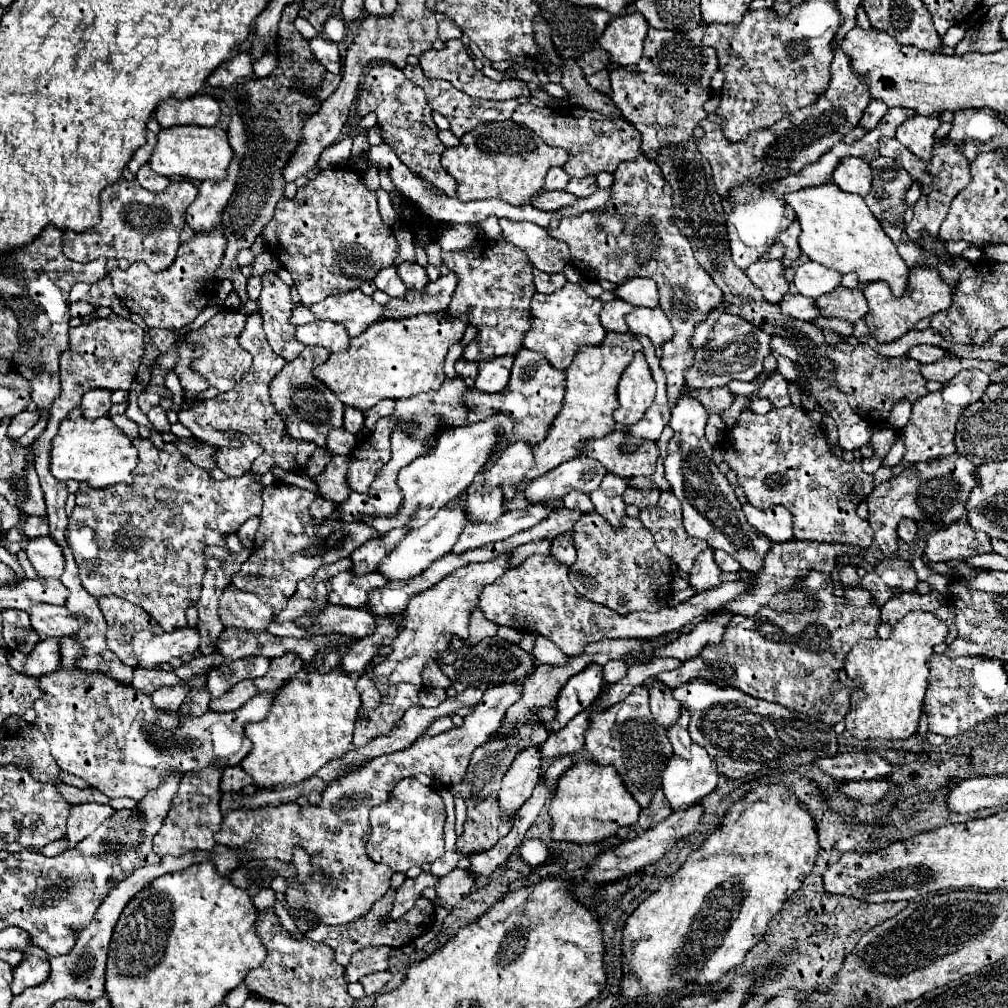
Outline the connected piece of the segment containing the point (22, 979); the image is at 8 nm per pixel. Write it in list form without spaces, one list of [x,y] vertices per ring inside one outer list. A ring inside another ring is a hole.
[[[27,955],[21,961],[21,965],[15,967],[11,989],[13,989],[15,995],[19,995],[29,987],[41,985],[43,981],[47,981],[47,977],[49,977],[49,961],[43,961],[39,957]]]

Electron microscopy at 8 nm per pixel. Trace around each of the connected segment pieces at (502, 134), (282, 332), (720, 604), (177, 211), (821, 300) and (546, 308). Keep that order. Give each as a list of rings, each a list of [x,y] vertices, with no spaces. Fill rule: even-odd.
[[[503,121],[503,123],[483,123],[477,125],[473,131],[465,133],[461,137],[461,143],[453,149],[445,149],[441,155],[443,169],[455,177],[457,181],[457,199],[463,203],[477,201],[477,199],[501,199],[509,205],[523,207],[531,203],[531,199],[539,193],[543,179],[551,167],[563,167],[567,163],[569,155],[565,149],[547,145],[533,129],[527,125],[515,123],[515,121]]]
[[[263,275],[263,291],[259,295],[259,313],[265,319],[263,329],[267,333],[271,349],[281,355],[287,363],[299,357],[299,353],[305,349],[295,339],[295,327],[289,325],[289,317],[293,311],[289,291],[291,289],[277,275]]]
[[[533,555],[523,565],[505,571],[503,577],[499,577],[495,583],[487,585],[479,597],[479,607],[483,615],[505,627],[515,627],[519,631],[539,631],[547,639],[551,639],[567,657],[577,657],[585,651],[589,643],[597,643],[603,639],[651,639],[657,635],[681,631],[685,625],[689,625],[693,619],[711,615],[719,609],[723,609],[729,601],[745,595],[753,589],[753,581],[727,581],[713,589],[701,591],[695,597],[691,597],[685,603],[679,603],[675,607],[663,607],[655,613],[647,611],[633,611],[627,615],[619,615],[599,603],[593,603],[579,595],[569,577],[569,569],[563,567],[563,563],[555,563],[551,555]]]
[[[119,179],[111,187],[101,193],[101,223],[83,235],[75,235],[73,231],[63,233],[63,249],[65,255],[73,261],[87,263],[97,257],[107,259],[127,259],[131,263],[143,261],[153,271],[167,269],[180,247],[179,235],[183,229],[185,209],[195,201],[199,189],[189,183],[171,183],[167,191],[155,193],[141,187],[137,181]]]
[[[841,285],[835,291],[817,297],[817,307],[821,317],[837,317],[851,323],[863,319],[869,309],[861,289],[847,289]]]
[[[565,283],[555,293],[535,293],[531,299],[531,329],[523,339],[523,347],[541,353],[549,363],[557,369],[567,369],[575,357],[575,349],[579,345],[597,345],[605,337],[605,329],[599,323],[599,311],[603,303],[599,299],[589,297],[581,285]]]

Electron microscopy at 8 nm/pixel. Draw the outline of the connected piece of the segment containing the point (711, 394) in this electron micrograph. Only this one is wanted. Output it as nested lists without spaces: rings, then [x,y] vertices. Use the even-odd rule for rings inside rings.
[[[719,387],[719,389],[699,389],[693,395],[699,397],[699,401],[705,405],[707,411],[715,411],[715,413],[721,413],[733,401],[733,393],[727,387]]]

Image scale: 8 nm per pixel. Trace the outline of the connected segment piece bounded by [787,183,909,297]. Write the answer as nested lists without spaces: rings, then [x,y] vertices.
[[[825,183],[797,193],[787,193],[787,203],[795,209],[801,223],[799,247],[811,259],[841,275],[855,273],[861,281],[887,281],[893,295],[901,297],[909,285],[909,267],[897,253],[895,243],[873,217],[865,199],[855,193],[843,193]]]

